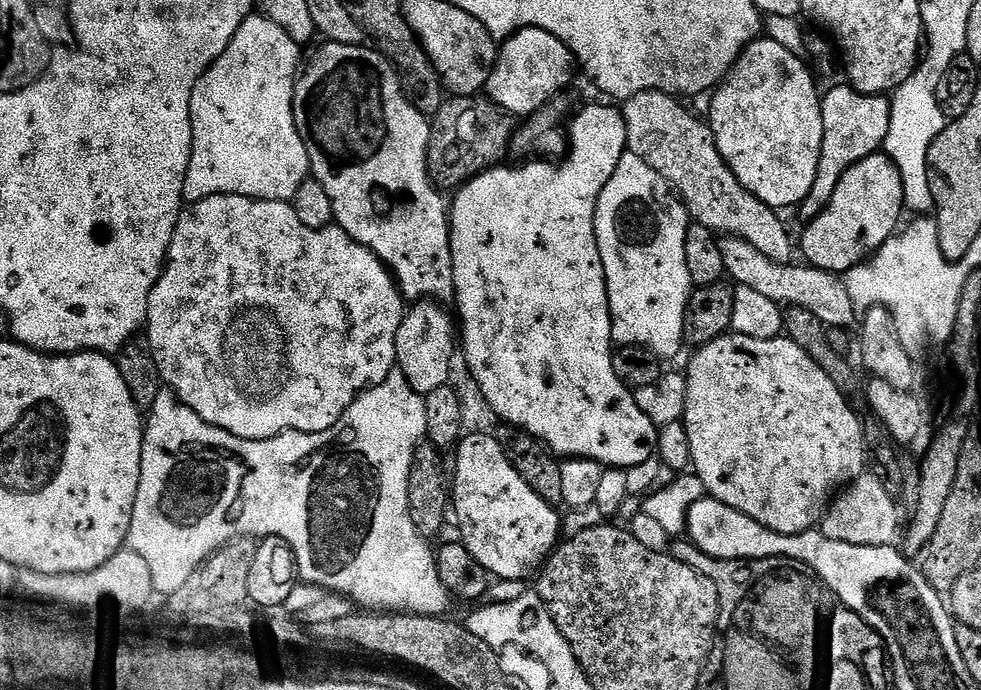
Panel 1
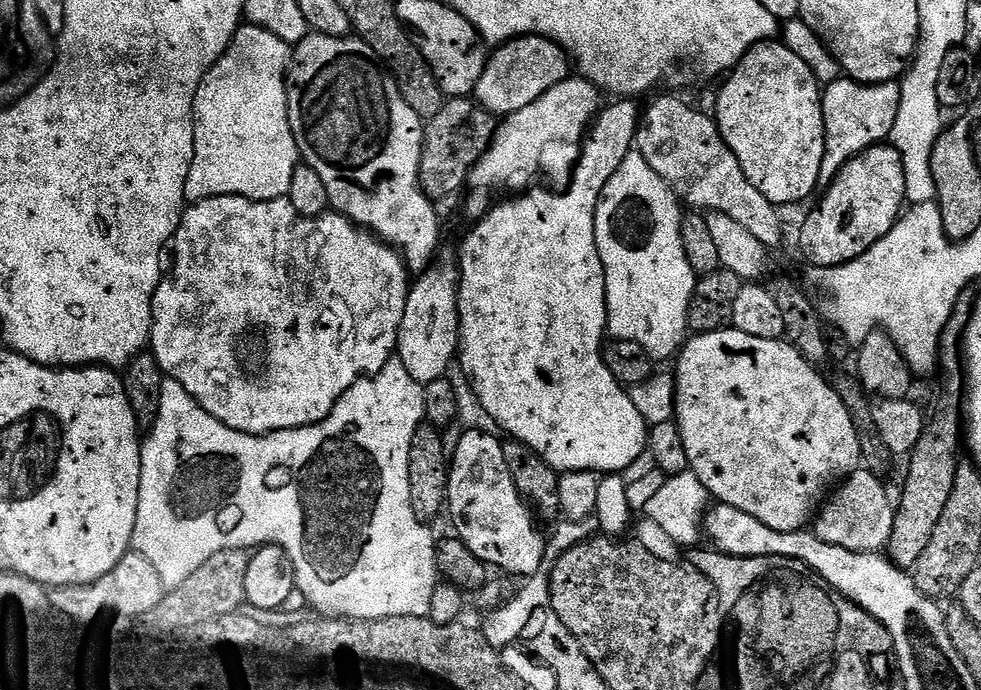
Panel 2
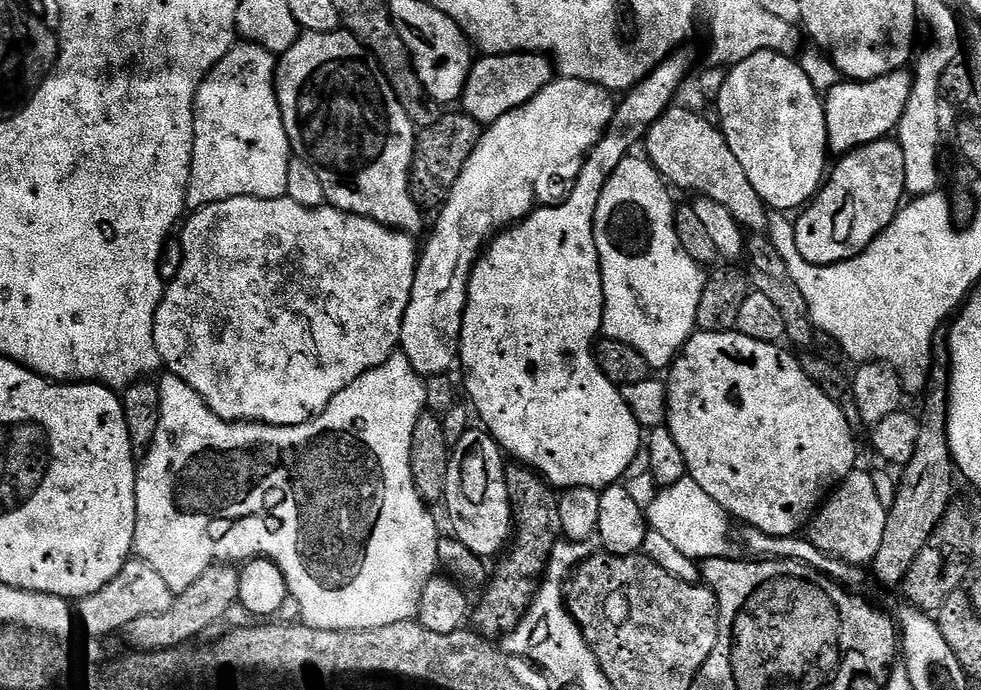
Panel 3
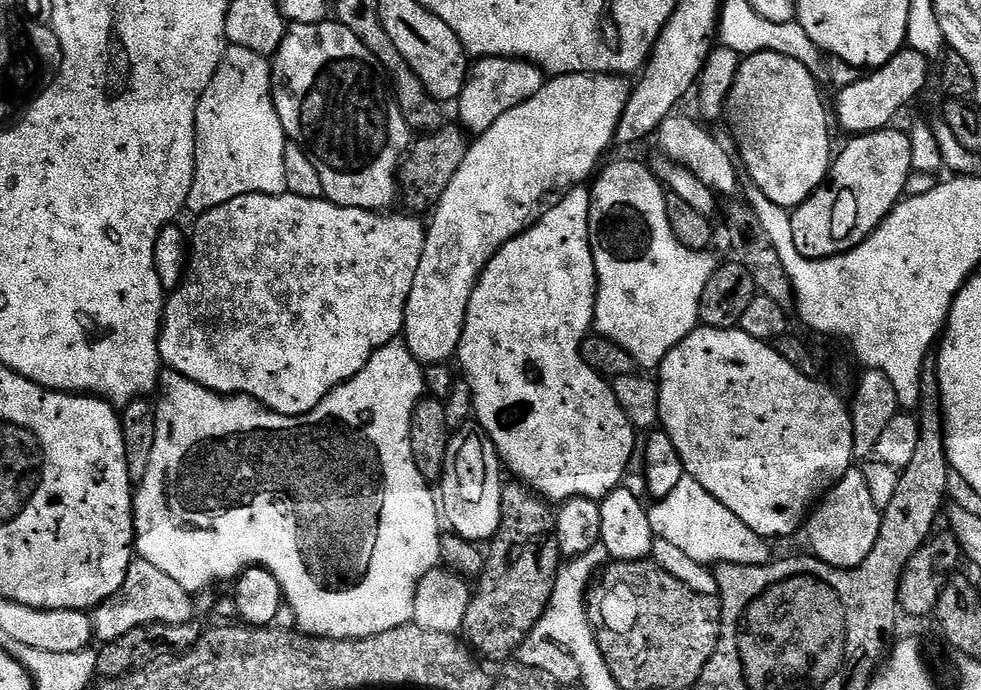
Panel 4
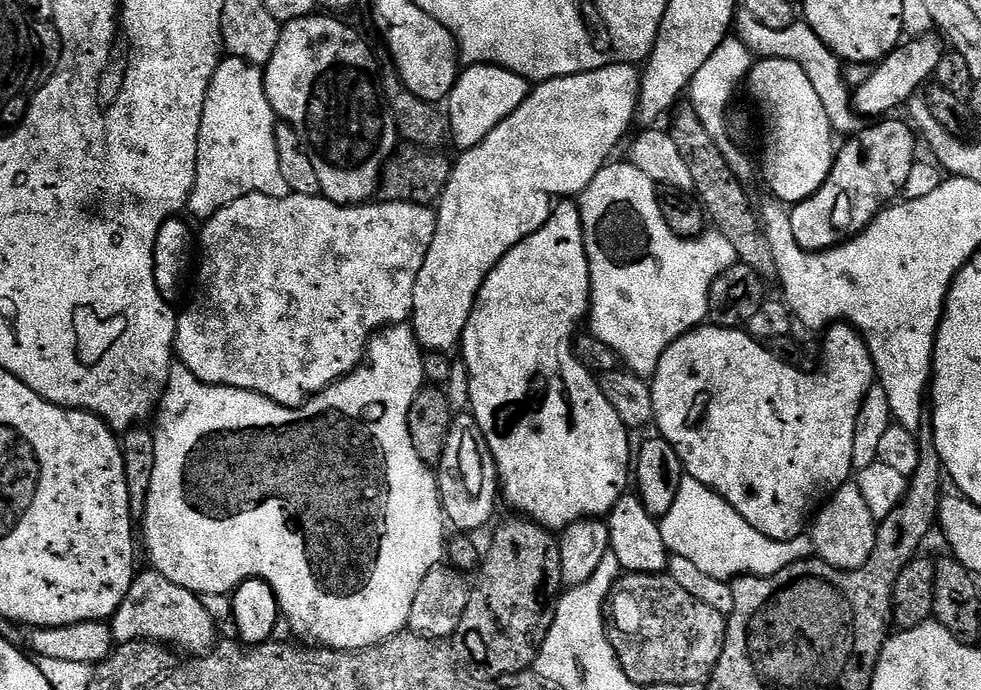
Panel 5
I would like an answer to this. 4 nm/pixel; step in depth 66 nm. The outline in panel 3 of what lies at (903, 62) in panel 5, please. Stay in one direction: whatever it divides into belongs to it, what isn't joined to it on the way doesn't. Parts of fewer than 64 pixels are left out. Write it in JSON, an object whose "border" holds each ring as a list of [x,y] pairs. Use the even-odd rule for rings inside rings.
{"border":[[[908,70],[891,72],[882,78],[862,80],[859,82],[840,82],[823,97],[824,117],[826,118],[826,134],[828,135],[828,151],[832,154],[852,152],[856,148],[866,146],[870,142],[878,142],[891,137],[900,127],[900,119],[906,110],[906,102],[910,102],[913,73]]]}

